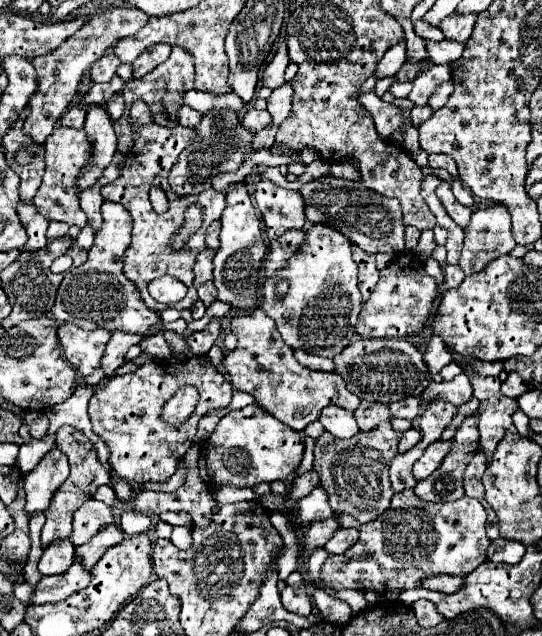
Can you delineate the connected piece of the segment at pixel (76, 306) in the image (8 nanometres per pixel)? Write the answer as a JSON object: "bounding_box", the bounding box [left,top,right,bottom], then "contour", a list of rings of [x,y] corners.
{"bounding_box":[53,202,187,354],"contour":[[[103,202],[101,214],[103,214],[103,228],[95,234],[95,242],[91,246],[91,258],[73,272],[65,272],[65,278],[59,286],[57,300],[53,306],[53,316],[59,322],[73,322],[83,330],[105,328],[111,332],[123,330],[127,334],[143,334],[143,336],[149,336],[151,330],[157,330],[157,334],[163,334],[173,354],[185,354],[187,336],[163,330],[161,328],[163,320],[159,312],[149,310],[145,306],[137,286],[123,274],[123,252],[129,246],[131,226],[133,226],[131,214],[121,204],[113,202]]]}

